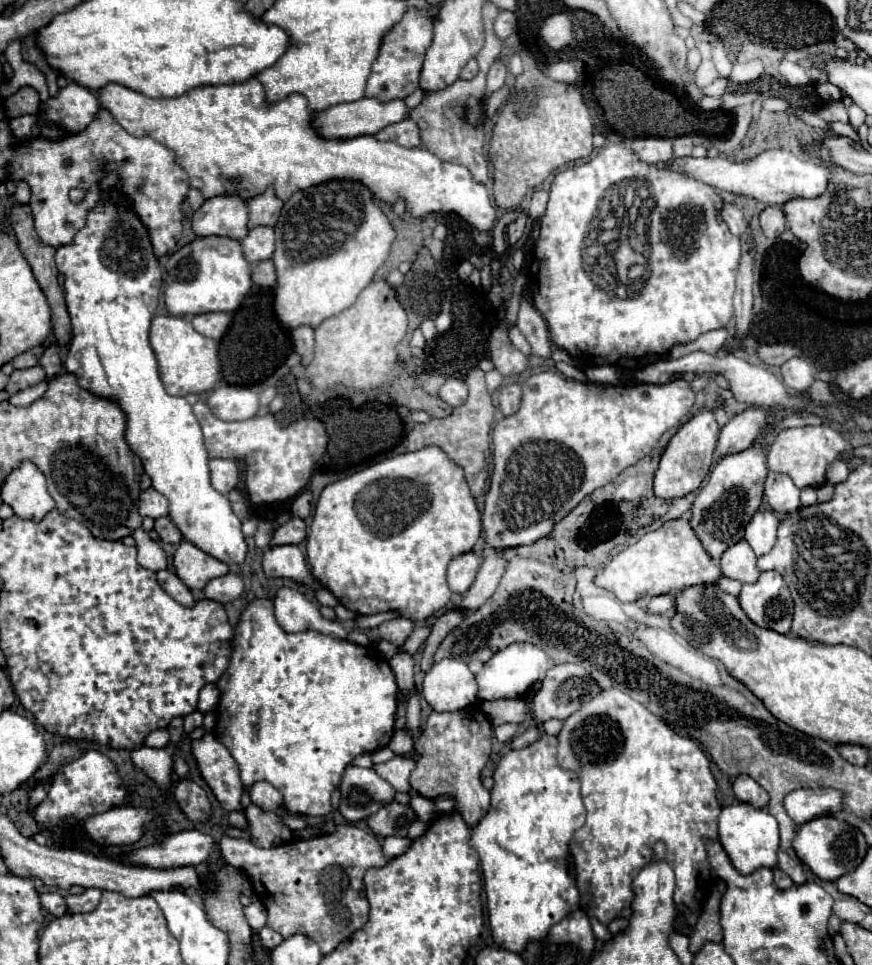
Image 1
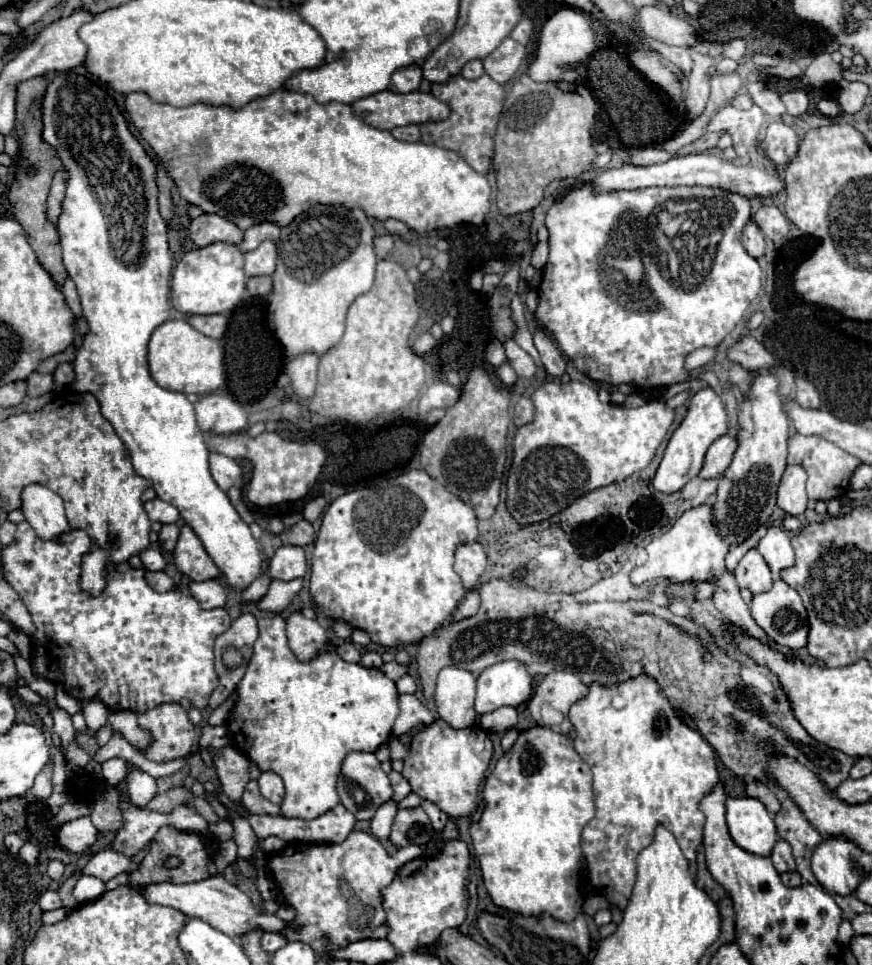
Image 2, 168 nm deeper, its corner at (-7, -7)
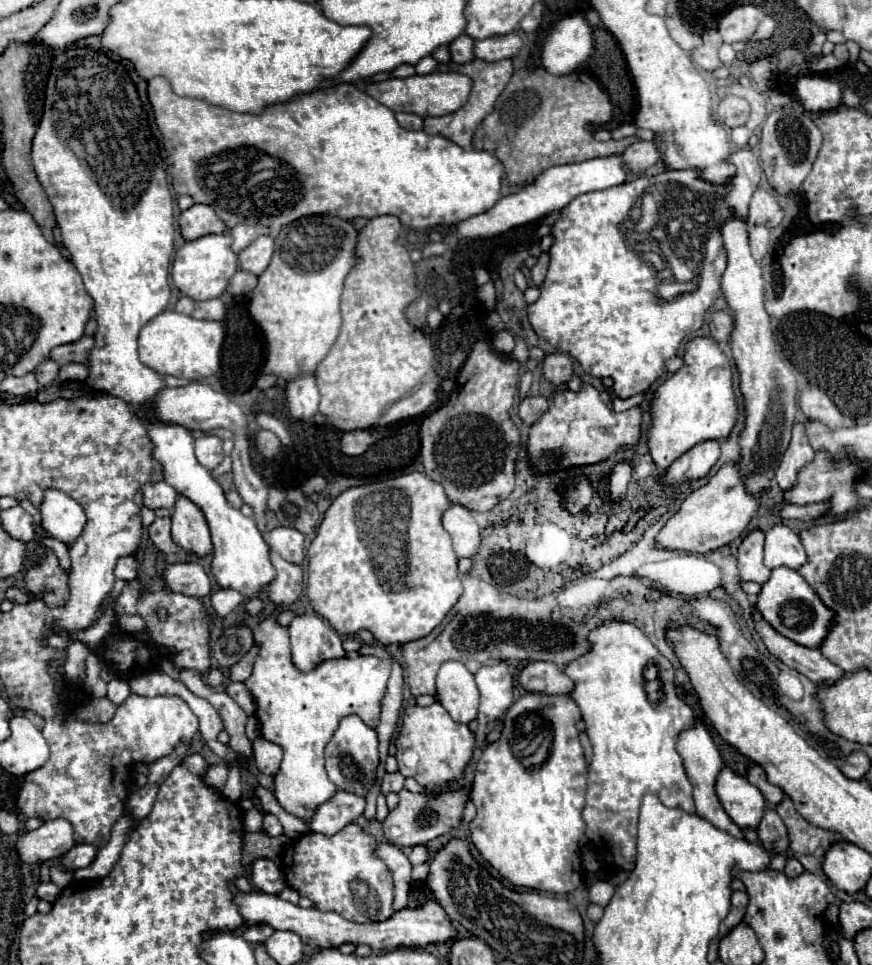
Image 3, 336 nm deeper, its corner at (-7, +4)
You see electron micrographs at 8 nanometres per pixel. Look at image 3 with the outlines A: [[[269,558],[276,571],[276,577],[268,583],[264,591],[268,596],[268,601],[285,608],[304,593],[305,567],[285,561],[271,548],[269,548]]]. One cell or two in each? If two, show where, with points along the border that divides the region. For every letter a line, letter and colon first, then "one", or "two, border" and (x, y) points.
A: one

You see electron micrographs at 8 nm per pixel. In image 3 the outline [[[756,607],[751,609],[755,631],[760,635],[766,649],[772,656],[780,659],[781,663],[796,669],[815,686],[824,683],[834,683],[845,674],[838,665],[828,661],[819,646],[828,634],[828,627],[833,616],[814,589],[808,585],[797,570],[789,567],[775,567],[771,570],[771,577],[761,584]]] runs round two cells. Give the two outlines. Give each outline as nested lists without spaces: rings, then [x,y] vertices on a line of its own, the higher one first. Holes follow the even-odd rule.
[[[783,566],[772,569],[771,577],[761,584],[757,598],[756,610],[784,637],[800,645],[816,648],[819,648],[823,639],[826,638],[833,611],[822,603],[814,589],[798,574],[797,570]]]
[[[752,607],[751,609],[751,617],[756,626],[756,633],[764,641],[763,643],[769,653],[780,659],[781,663],[796,669],[798,673],[815,683],[815,686],[834,683],[845,674],[838,665],[828,661],[819,648],[806,647],[792,641],[792,639],[788,639],[788,637],[784,637],[784,635],[772,628],[772,625],[767,623],[756,608]]]

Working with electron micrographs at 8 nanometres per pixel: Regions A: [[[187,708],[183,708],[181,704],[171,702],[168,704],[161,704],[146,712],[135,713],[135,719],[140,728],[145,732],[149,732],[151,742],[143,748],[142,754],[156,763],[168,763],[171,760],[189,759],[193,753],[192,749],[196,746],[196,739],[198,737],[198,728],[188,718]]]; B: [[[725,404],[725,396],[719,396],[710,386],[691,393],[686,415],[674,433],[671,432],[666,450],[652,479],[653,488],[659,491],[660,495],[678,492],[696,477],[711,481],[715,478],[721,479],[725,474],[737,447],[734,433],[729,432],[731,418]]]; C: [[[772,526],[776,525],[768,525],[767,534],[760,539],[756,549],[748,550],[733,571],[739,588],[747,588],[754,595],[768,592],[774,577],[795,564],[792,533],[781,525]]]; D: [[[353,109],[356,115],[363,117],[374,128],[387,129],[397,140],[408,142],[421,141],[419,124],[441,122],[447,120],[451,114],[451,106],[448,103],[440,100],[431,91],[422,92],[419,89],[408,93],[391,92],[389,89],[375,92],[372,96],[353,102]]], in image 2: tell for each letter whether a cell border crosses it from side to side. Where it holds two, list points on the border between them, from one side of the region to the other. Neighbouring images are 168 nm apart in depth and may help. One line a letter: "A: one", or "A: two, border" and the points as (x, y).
A: one
B: two, border (729, 432), (718, 437), (707, 448), (703, 464), (697, 476)
C: two, border (757, 549), (765, 563), (774, 576)
D: two, border (418, 125), (399, 125), (390, 130)

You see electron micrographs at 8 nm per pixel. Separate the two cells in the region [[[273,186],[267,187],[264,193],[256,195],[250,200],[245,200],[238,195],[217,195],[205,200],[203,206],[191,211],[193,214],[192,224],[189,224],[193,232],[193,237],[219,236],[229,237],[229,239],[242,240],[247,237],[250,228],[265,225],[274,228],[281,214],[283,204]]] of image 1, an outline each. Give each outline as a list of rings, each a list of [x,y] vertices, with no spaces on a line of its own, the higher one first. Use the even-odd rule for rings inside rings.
[[[273,186],[267,187],[264,193],[248,200],[249,228],[265,225],[274,228],[281,214],[283,204]]]
[[[217,195],[205,200],[203,206],[191,211],[193,214],[192,224],[189,224],[193,232],[193,237],[219,236],[229,237],[229,239],[242,240],[247,237],[250,231],[248,200],[238,195]]]

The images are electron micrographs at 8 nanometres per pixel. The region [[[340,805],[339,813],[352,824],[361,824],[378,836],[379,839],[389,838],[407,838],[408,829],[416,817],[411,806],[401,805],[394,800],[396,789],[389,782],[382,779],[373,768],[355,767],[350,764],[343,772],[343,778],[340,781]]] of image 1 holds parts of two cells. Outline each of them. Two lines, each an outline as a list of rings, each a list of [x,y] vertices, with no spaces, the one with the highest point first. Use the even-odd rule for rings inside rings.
[[[350,764],[340,781],[339,813],[352,824],[363,823],[370,815],[394,801],[396,789],[373,768]]]
[[[394,800],[389,805],[379,809],[377,813],[370,815],[364,821],[364,825],[379,839],[389,838],[390,836],[407,838],[407,830],[415,817],[416,814],[411,806],[401,805]]]

